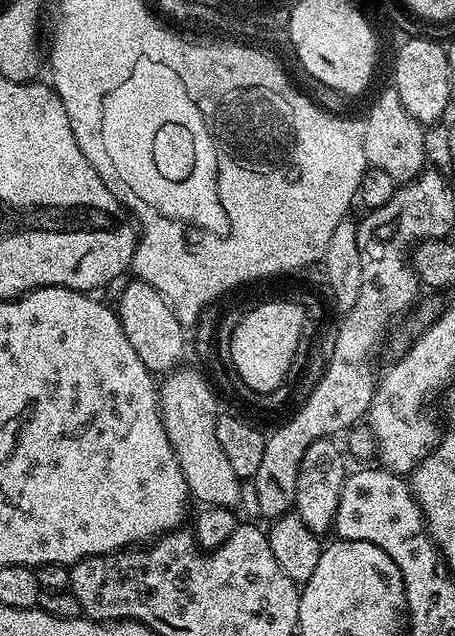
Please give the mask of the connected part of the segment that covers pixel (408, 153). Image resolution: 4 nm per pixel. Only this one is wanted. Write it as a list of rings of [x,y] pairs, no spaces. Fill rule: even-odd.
[[[386,87],[386,90],[375,99],[374,106],[367,111],[366,121],[364,120],[362,125],[362,142],[367,166],[385,171],[399,183],[413,181],[427,164],[424,155],[425,134],[424,126],[412,115],[408,115],[404,103],[400,103],[396,90],[393,87]]]

